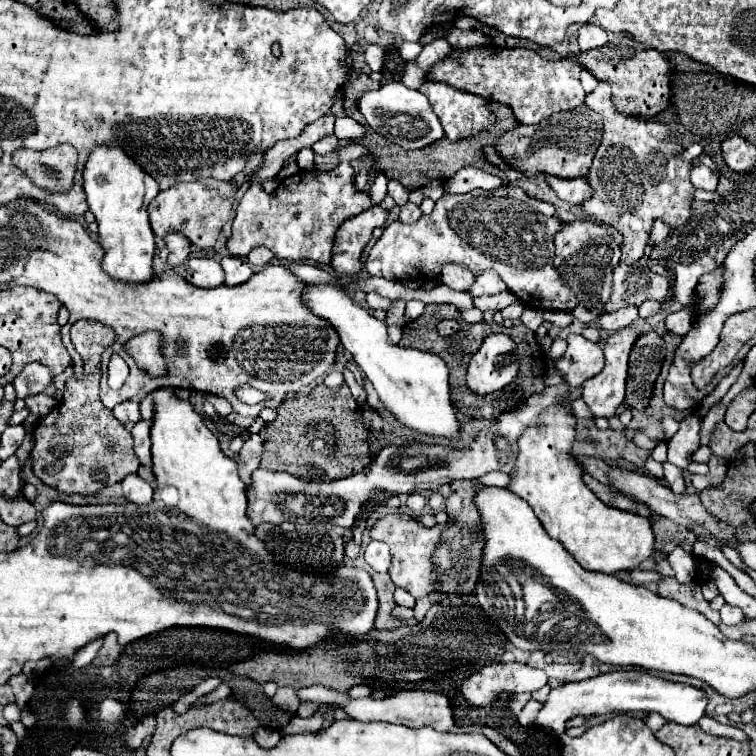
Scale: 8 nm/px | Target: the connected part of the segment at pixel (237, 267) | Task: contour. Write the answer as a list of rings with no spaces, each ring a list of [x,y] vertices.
[[[222,257],[220,265],[222,265],[224,273],[226,273],[226,285],[228,287],[246,283],[252,277],[252,273],[254,273],[252,267],[240,257]]]

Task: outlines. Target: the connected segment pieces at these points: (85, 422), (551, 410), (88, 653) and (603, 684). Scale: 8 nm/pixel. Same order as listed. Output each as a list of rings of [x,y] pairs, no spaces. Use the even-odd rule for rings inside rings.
[[[76,321],[70,329],[71,341],[84,359],[82,377],[72,375],[66,381],[64,401],[36,423],[32,469],[50,487],[64,493],[94,495],[106,485],[122,481],[126,475],[138,471],[140,461],[132,449],[132,435],[106,409],[98,397],[100,393],[100,355],[112,345],[112,329],[98,321]]]
[[[558,405],[548,407],[540,415],[538,427],[526,429],[520,437],[518,459],[508,489],[528,501],[546,533],[558,539],[584,569],[602,573],[632,571],[656,551],[652,521],[604,505],[584,485],[582,467],[570,455],[574,437],[572,411]]]
[[[96,637],[94,641],[90,641],[88,645],[80,647],[74,661],[72,661],[72,667],[86,667],[88,663],[92,663],[92,659],[96,657],[96,651],[100,651],[100,645],[102,645],[102,639],[104,637]]]
[[[608,671],[598,677],[578,681],[578,683],[562,683],[552,689],[546,699],[542,711],[536,717],[536,725],[542,729],[550,729],[556,735],[564,733],[564,723],[576,715],[608,715],[608,713],[628,713],[628,711],[646,711],[660,713],[666,721],[676,721],[680,725],[696,725],[700,717],[704,717],[708,707],[706,691],[662,679],[648,671]]]

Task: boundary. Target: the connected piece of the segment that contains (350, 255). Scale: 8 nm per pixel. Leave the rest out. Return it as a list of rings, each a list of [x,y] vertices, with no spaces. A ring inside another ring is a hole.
[[[374,205],[368,211],[350,217],[336,231],[336,243],[332,251],[332,267],[340,275],[356,275],[362,267],[360,255],[364,245],[370,241],[372,231],[382,227],[388,219],[388,211]]]

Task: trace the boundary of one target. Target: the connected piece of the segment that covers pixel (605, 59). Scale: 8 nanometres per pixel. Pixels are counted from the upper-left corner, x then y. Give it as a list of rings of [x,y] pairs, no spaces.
[[[630,37],[610,41],[600,49],[580,53],[582,65],[602,81],[608,81],[614,91],[616,109],[628,117],[652,119],[670,105],[670,61],[656,49],[648,49]]]

